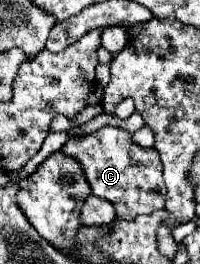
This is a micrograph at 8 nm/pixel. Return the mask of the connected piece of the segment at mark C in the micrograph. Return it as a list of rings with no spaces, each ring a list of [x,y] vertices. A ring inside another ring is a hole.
[[[105,125],[97,133],[73,137],[63,145],[63,153],[73,157],[91,187],[91,193],[107,199],[115,207],[115,219],[133,221],[137,215],[153,213],[165,205],[165,183],[163,183],[163,167],[155,147],[145,149],[133,143],[129,131],[113,125]]]

